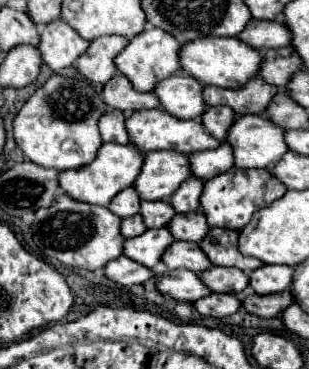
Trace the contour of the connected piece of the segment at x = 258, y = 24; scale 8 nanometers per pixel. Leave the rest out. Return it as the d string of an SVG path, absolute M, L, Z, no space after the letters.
M251 20L239 38L257 50L291 46L291 32L287 30L287 24L275 20Z

